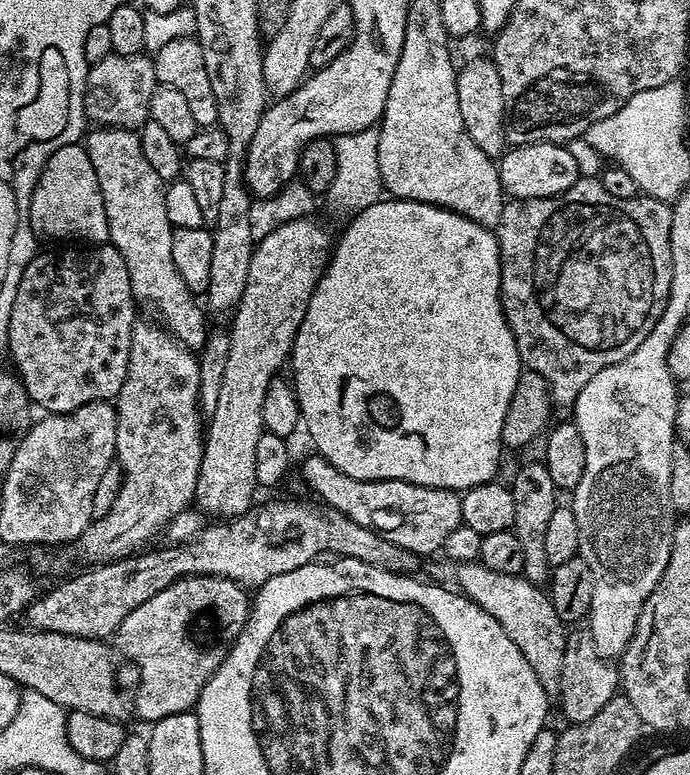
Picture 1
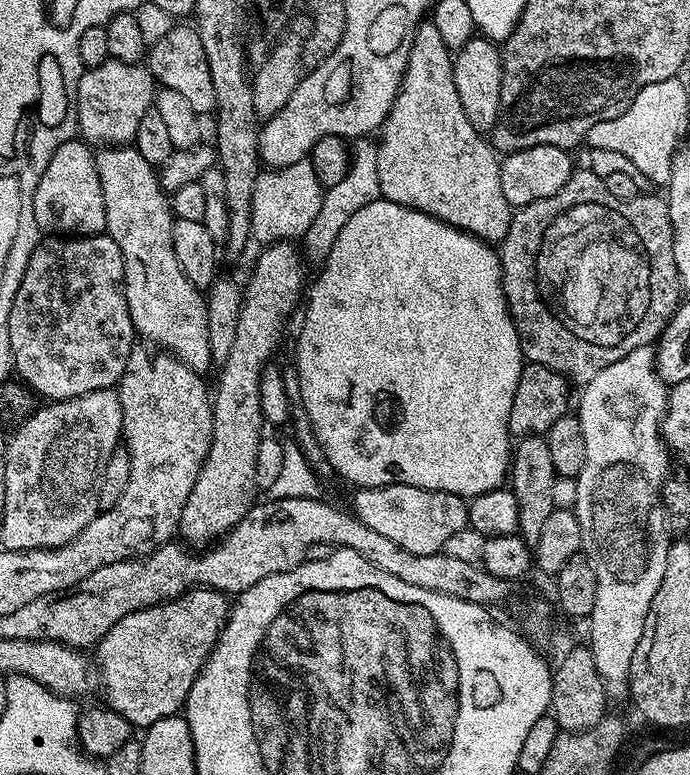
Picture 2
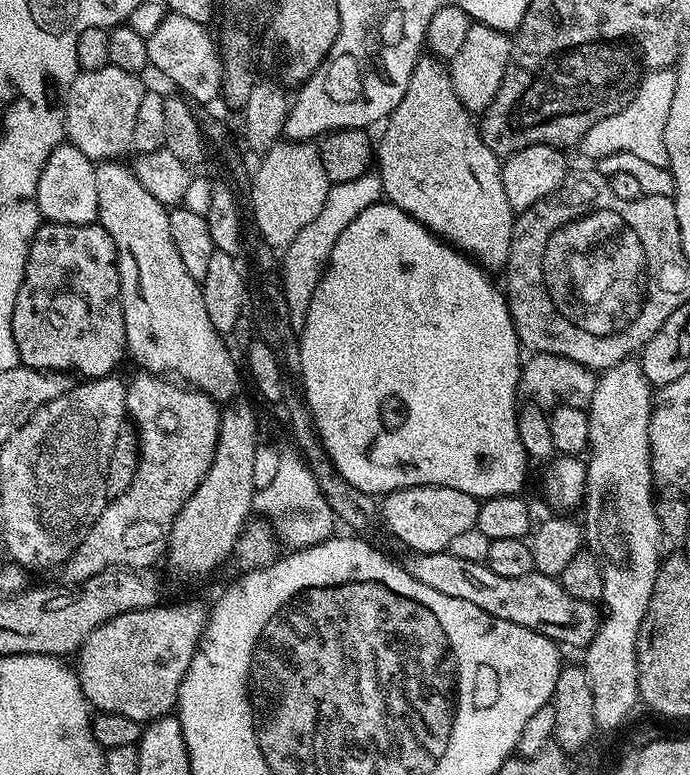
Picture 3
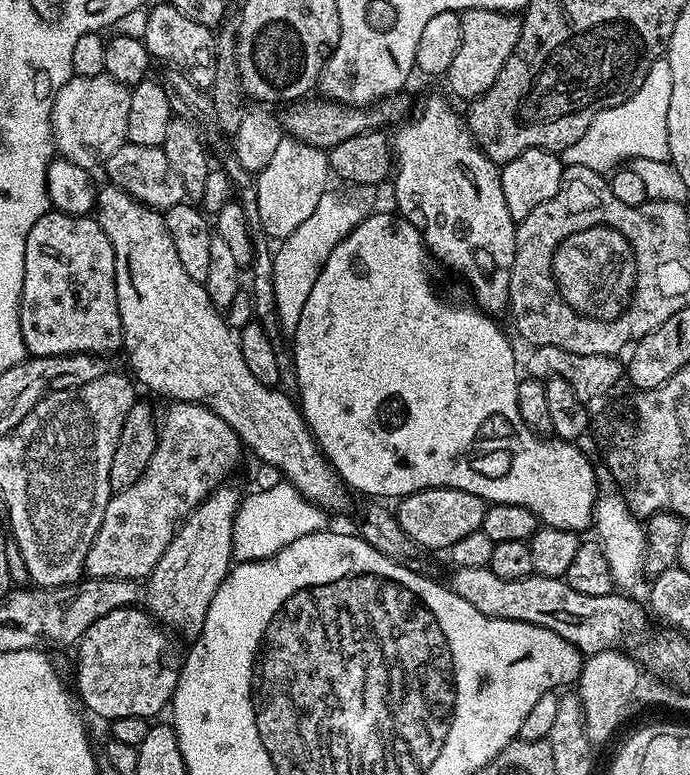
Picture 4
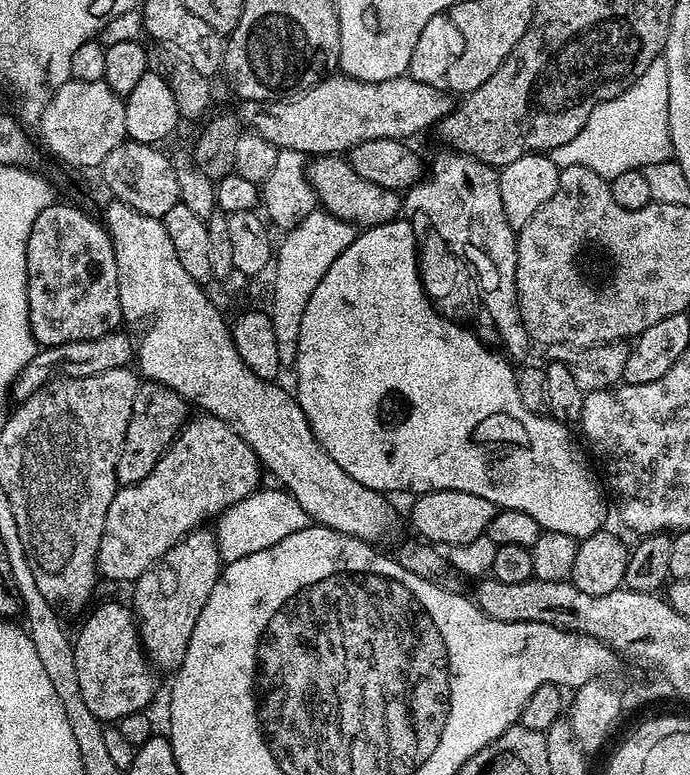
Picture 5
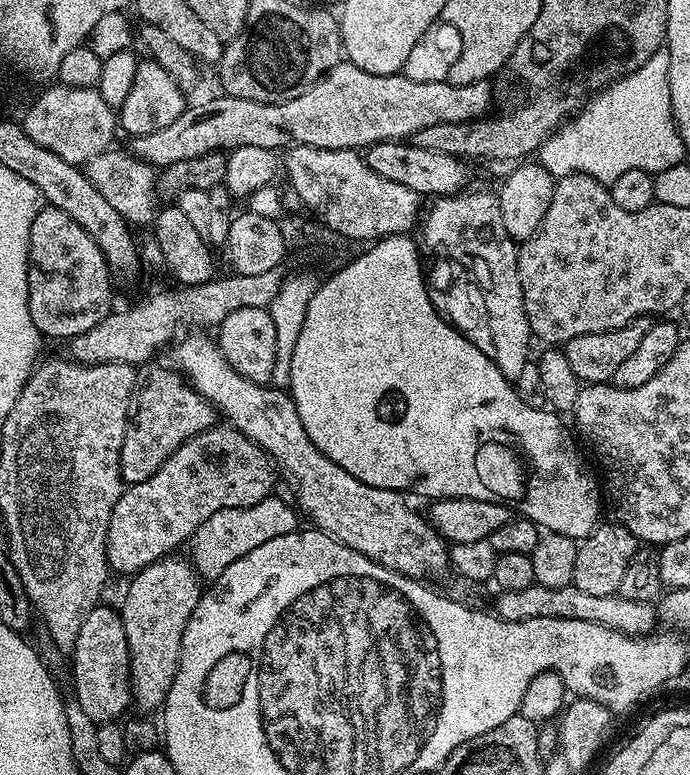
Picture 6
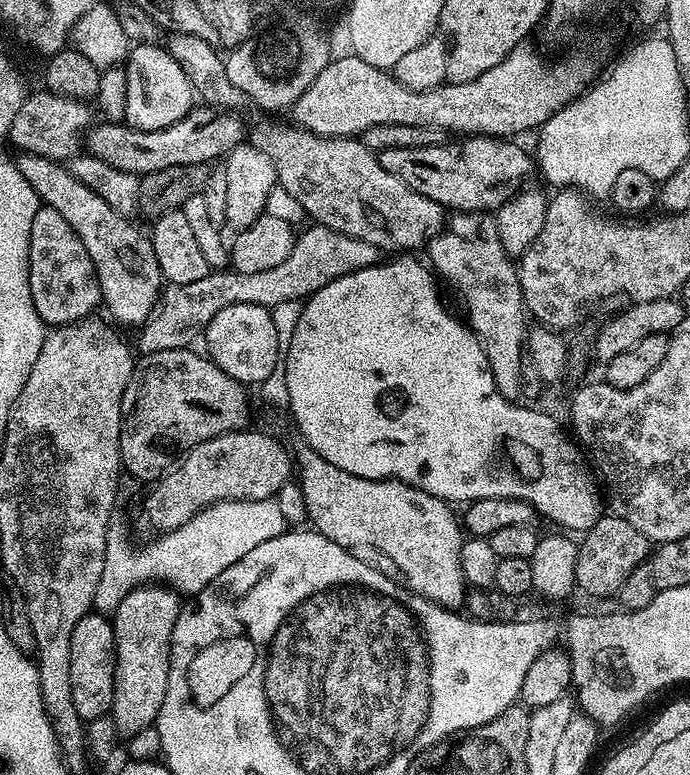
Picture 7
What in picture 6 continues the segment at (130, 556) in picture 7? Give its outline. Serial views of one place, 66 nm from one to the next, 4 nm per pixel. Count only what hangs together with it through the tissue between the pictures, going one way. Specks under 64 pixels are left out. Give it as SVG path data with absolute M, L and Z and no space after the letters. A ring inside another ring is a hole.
M269 498L245 508L218 510L218 514L206 518L206 522L198 526L190 541L190 549L192 548L190 563L205 581L216 580L222 574L222 570L230 566L230 562L238 562L238 558L250 554L254 546L262 546L262 542L270 542L270 538L278 538L297 531L297 509L293 505L292 509L284 500L276 499Z

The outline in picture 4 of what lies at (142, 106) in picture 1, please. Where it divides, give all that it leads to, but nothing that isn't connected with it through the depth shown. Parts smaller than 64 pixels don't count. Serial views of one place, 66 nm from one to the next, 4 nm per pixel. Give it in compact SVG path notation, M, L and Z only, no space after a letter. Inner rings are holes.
M78 76L58 90L53 103L52 134L55 151L63 159L89 170L107 165L110 154L128 143L130 126L130 100L132 93L129 85L114 82L109 76Z

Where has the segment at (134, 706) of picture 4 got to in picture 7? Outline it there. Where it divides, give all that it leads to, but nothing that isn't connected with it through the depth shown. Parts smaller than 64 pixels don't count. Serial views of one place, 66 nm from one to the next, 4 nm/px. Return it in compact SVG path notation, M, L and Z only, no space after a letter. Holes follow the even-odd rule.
M93 610L80 619L78 626L74 626L74 634L70 638L70 690L74 694L74 710L78 710L78 714L86 722L109 715L112 711L115 685L116 643L112 621L107 615Z

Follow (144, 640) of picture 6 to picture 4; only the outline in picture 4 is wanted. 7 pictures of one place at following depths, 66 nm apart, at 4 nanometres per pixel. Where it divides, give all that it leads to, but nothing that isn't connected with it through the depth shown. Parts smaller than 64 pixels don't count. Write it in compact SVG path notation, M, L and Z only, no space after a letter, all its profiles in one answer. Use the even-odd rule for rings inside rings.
M228 487L215 488L192 513L184 517L172 536L170 546L166 546L162 558L158 558L158 566L154 566L146 578L146 608L152 619L165 629L177 628L184 632L188 642L199 636L206 610L210 610L210 602L214 602L218 586L222 586L234 567L234 518L240 508L242 492Z

